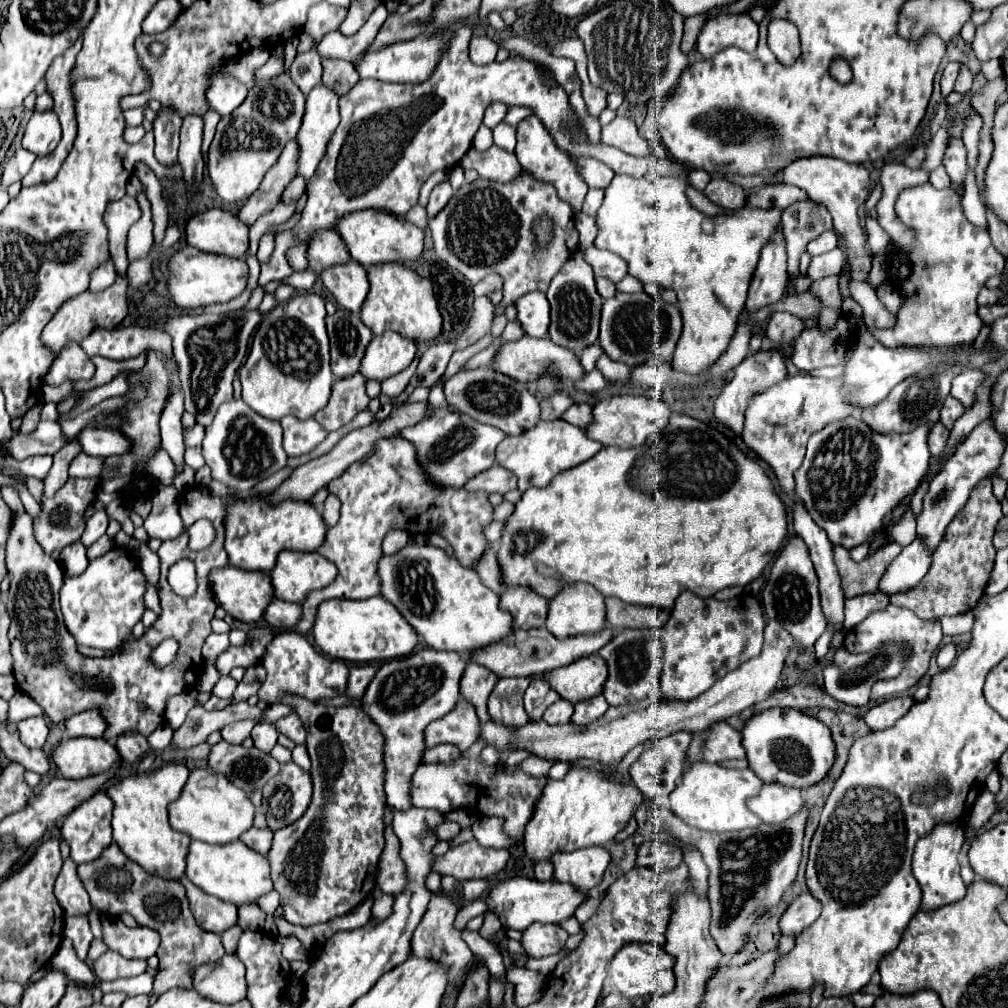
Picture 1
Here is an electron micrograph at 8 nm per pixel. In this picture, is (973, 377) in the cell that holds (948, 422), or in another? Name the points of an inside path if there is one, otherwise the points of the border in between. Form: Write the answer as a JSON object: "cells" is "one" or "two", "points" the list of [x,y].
{"cells":"two","points":[[950,395],[953,396],[953,398],[959,400],[959,402],[966,409]]}

